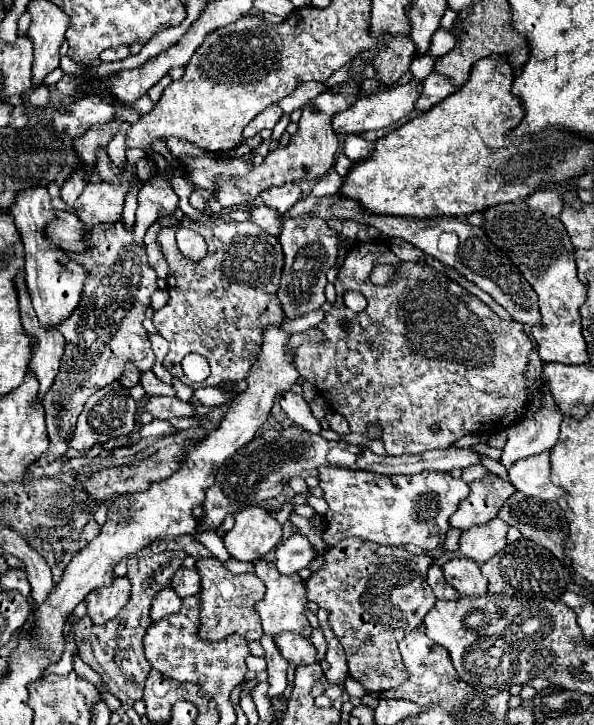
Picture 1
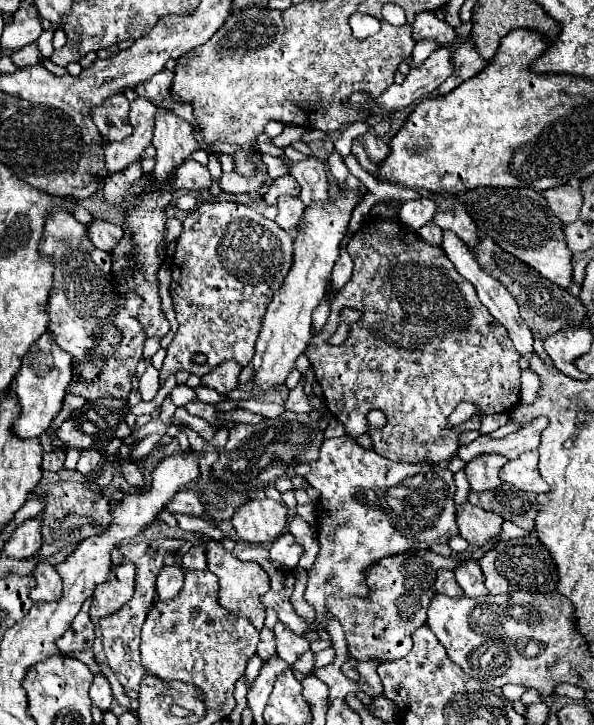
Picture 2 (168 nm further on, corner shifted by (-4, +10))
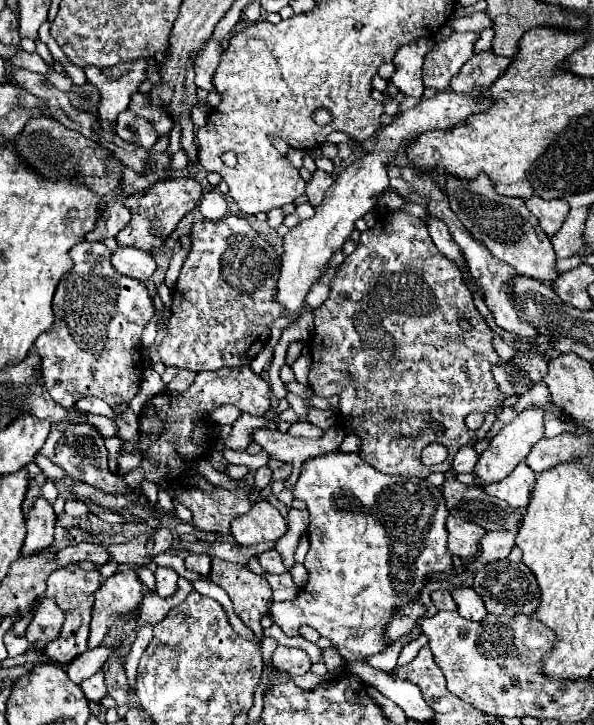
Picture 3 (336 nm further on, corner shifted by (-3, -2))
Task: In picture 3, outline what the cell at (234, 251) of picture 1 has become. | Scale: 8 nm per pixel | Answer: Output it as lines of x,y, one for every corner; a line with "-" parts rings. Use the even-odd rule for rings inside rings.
235,214
217,222
195,222
191,230
191,244
191,252
187,254
177,286
173,288
169,330
159,344
161,362
165,366
187,368
191,372
249,364
267,344
271,322
285,312
285,306
277,302
277,276
281,270
281,260
271,244
251,228
249,220

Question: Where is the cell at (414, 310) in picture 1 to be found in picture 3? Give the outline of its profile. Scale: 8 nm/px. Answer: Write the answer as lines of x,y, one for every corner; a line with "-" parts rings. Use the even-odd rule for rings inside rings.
383,210
377,214
375,226
361,232
355,252
339,266
329,288
329,298
313,310
315,328
309,342
313,358
309,374
311,390
317,396
339,398
341,424
349,428
355,426
353,430
363,442
359,452
361,460
379,472
427,478
431,472
451,470
457,450
465,444
475,446
485,438
497,418
497,406
505,400
505,396
497,392
497,382
491,374
491,366
499,360
491,346
493,330
477,312
457,264
433,248
423,218
403,210
-
459,318
467,318
471,330
459,328
-
471,412
481,412
485,416
477,430
465,426
465,418
-
431,422
443,424
445,432
435,432
-
433,442
443,444
449,454
445,462
425,466
421,462
421,452

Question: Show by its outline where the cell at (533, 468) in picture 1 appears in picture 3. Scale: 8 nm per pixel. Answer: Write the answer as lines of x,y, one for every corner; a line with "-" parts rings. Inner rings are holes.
521,462
507,478
485,484
483,490
489,496
505,500
511,508
525,508
529,504
529,492
535,484
535,476
537,474
533,474
531,468
525,462

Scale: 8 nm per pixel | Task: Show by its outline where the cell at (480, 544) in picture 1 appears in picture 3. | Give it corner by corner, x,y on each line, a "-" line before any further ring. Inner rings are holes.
447,516
447,532
449,532
449,540
447,540
447,548
453,556
461,556
461,558
471,558
477,554
479,550
479,540
485,534
485,530
481,530
477,524
467,522
467,520
457,520
453,516

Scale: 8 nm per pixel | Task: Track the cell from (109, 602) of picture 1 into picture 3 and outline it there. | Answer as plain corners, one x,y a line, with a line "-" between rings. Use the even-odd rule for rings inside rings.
133,570
117,572
111,578
107,578
95,592
91,634
87,642
89,650
97,648
107,636
113,622
135,610
141,604
141,600
143,600
143,584

